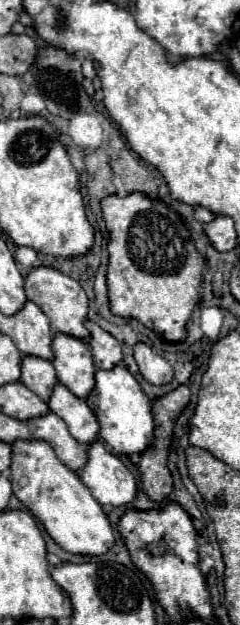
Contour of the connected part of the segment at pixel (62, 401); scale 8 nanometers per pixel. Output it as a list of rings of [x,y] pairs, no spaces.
[[[61,383],[55,385],[53,395],[47,405],[55,415],[59,415],[67,423],[69,433],[77,441],[91,443],[97,439],[99,425],[97,425],[93,411],[89,409],[89,405],[83,399],[75,397],[65,385],[61,385]]]

